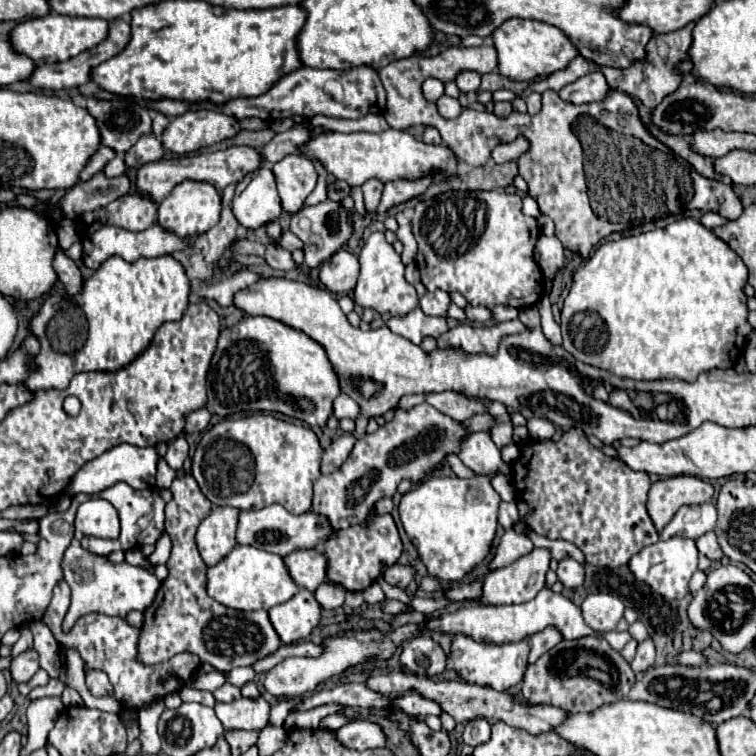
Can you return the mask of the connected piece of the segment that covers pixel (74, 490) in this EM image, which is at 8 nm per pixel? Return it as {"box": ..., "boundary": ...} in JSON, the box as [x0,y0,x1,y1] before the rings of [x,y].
{"box":[66,444,158,496],"boundary":[[[120,444],[112,450],[108,450],[106,454],[86,462],[86,466],[82,466],[82,470],[78,470],[78,474],[70,480],[70,486],[66,488],[66,492],[70,496],[100,494],[102,490],[106,490],[118,482],[126,482],[132,488],[150,488],[150,486],[154,486],[156,462],[158,462],[158,454],[154,448],[136,448],[130,444]]]}

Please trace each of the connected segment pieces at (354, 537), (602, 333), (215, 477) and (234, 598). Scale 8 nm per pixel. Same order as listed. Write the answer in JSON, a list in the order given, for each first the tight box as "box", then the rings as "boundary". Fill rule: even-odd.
[{"box":[326,514,402,592],"boundary":[[[390,514],[372,516],[368,518],[366,526],[356,524],[346,530],[338,530],[326,540],[326,558],[328,558],[326,582],[338,584],[348,592],[362,592],[372,582],[376,582],[378,576],[382,576],[384,568],[396,564],[400,554],[402,554],[402,540],[398,536],[392,516]]]},{"box":[562,217,752,382],"boundary":[[[684,217],[678,222],[668,224],[668,228],[658,228],[636,236],[630,235],[612,240],[602,244],[592,258],[574,274],[574,282],[570,288],[568,298],[564,300],[562,308],[562,338],[564,338],[564,348],[580,362],[604,368],[620,378],[632,378],[632,380],[662,380],[662,378],[680,378],[686,382],[694,382],[700,372],[712,370],[712,368],[730,368],[738,362],[738,358],[744,352],[748,334],[752,332],[752,326],[748,324],[748,308],[746,308],[746,296],[744,296],[744,284],[746,284],[748,270],[740,256],[730,250],[728,244],[718,240],[712,230],[704,228],[698,220],[691,217]]]},{"box":[192,414,322,514],"boundary":[[[256,414],[240,420],[222,420],[212,426],[200,440],[192,456],[192,476],[196,478],[204,496],[216,506],[232,506],[238,510],[256,510],[268,504],[282,504],[290,514],[304,514],[312,504],[312,488],[320,478],[322,448],[318,436],[292,422],[278,420],[270,414]]]},{"box":[206,546,298,612],"boundary":[[[236,546],[224,560],[208,568],[206,592],[210,598],[228,608],[250,612],[250,610],[268,610],[272,606],[290,600],[298,592],[298,586],[290,578],[284,560],[280,556],[252,546]]]}]

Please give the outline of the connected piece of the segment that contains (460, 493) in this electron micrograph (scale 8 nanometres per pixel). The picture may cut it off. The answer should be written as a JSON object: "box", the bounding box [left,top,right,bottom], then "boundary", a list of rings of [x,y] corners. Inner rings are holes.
{"box":[398,472,500,582],"boundary":[[[500,472],[478,474],[468,480],[456,476],[428,476],[402,496],[398,506],[400,520],[432,576],[456,582],[486,558],[498,524],[500,498],[492,488],[496,474]]]}

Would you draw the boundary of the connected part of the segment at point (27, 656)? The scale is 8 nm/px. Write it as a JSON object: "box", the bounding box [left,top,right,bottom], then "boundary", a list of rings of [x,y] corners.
{"box":[10,648,40,684],"boundary":[[[30,648],[30,650],[22,652],[20,656],[16,656],[12,660],[12,666],[10,666],[12,680],[18,682],[18,684],[20,682],[28,682],[36,674],[36,670],[40,668],[40,660],[38,658],[40,656],[38,656],[38,652],[34,648]]]}

